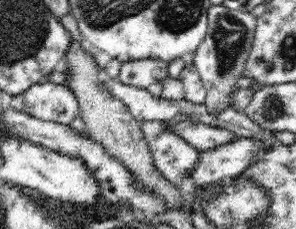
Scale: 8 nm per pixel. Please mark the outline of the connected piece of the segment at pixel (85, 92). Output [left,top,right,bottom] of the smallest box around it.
[60,40,183,209]

